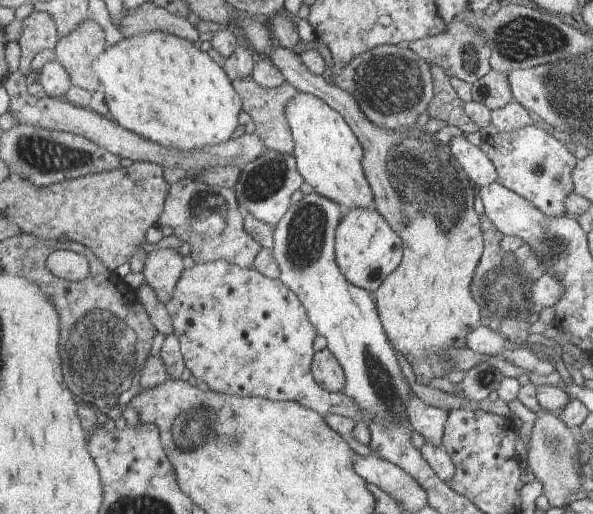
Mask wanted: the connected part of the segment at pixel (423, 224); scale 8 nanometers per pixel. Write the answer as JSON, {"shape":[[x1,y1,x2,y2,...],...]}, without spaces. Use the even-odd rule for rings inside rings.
{"shape":[[246,16,238,22,238,26,242,28,246,40,258,57,270,56,284,73,286,81,299,91,318,95,324,102,332,104,332,108,347,120,358,136,365,150,362,170,368,186,372,188,373,207,394,226,406,247,403,262,375,292,379,317,383,320,387,337,394,348,406,356,420,384,425,385,432,378,441,377,444,371,454,370,452,352,456,347,468,347,470,332,481,325,481,308,472,294,475,272,485,251,484,234,480,230,480,212,476,212,476,203,481,201,477,184,461,167,459,160,453,155,451,145,440,143,434,137,436,132,428,130,430,118,420,118,414,126,402,127,396,131,374,124,351,92,346,92,335,83,330,84,322,75,310,72,300,54,282,47,270,32,265,19]]}

